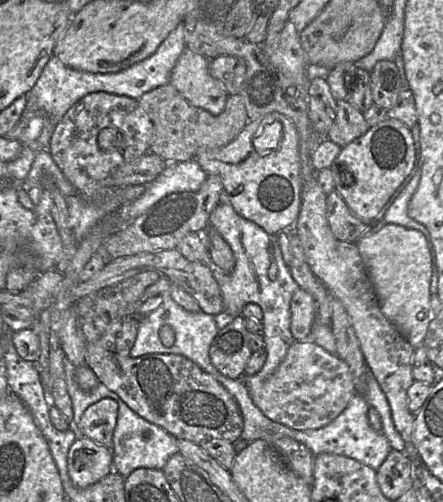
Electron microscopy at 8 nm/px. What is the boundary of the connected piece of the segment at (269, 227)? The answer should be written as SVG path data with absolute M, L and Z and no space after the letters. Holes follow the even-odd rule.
M278 112L265 114L255 120L248 120L241 132L227 145L202 151L196 160L207 175L221 177L224 187L224 198L220 202L229 202L242 217L256 223L269 234L288 231L295 224L301 207L302 175L300 167L299 136L294 123ZM280 122L282 137L278 146L265 154L259 154L253 145L255 134L261 131L266 123Z

